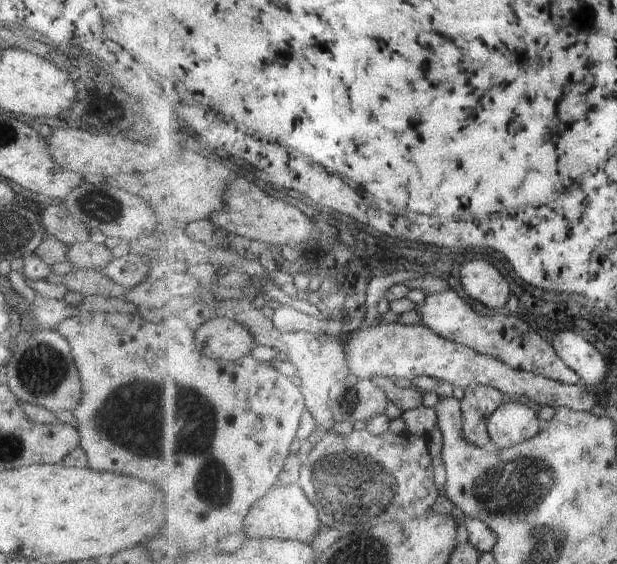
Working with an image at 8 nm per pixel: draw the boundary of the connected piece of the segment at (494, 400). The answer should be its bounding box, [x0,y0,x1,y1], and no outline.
[462,386,507,448]

